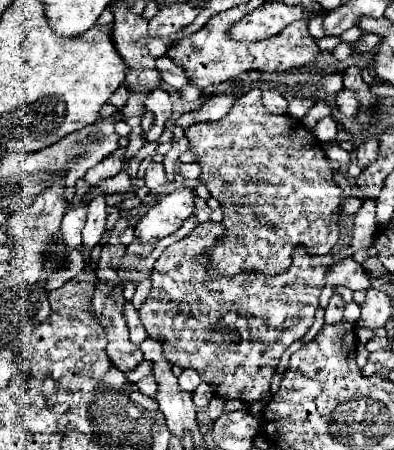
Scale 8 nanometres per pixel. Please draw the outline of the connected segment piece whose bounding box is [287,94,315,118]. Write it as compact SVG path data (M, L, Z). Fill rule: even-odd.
M287 94L287 102L289 102L289 114L295 118L303 118L307 114L307 110L315 104L315 100L297 100L293 94Z

